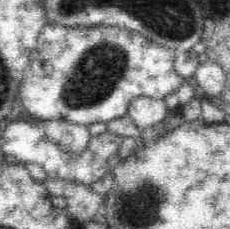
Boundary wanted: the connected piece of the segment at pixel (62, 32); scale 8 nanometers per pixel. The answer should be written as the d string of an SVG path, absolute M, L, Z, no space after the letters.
M47 23L38 33L36 48L31 52L26 65L19 93L24 116L38 121L62 119L71 123L89 126L92 123L109 123L112 119L123 117L129 103L137 97L152 97L163 100L169 93L177 91L185 78L175 72L176 50L157 44L139 32L113 26L67 26Z

